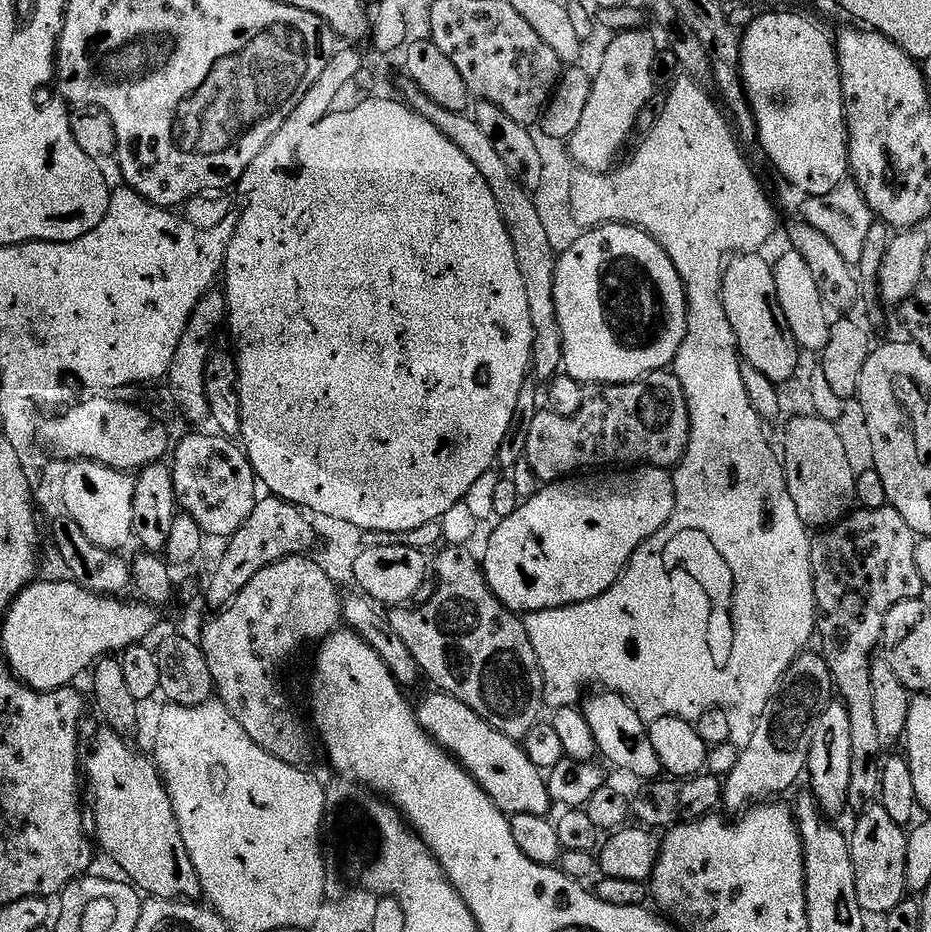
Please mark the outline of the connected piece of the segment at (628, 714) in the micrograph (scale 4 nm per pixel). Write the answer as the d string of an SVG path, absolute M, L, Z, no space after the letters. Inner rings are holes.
M600 690L597 693L597 696L589 695L583 701L582 711L590 730L593 731L599 755L601 757L604 755L614 767L621 768L632 776L659 777L662 772L660 759L658 754L654 754L654 746L650 746L645 720L619 692Z

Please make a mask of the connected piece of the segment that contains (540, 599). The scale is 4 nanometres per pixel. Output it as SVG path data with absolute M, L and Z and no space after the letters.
M647 466L617 472L620 472L617 476L588 474L583 478L545 483L533 496L527 497L514 514L501 519L482 553L482 567L490 590L510 611L541 612L598 598L616 585L633 554L666 526L676 505L673 473L667 468Z

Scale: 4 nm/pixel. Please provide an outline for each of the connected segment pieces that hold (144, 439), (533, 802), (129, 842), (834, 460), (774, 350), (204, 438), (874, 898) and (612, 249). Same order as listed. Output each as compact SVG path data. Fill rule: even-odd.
M96 394L93 400L80 404L77 408L69 407L61 420L52 420L45 428L41 427L38 432L39 439L43 442L49 453L58 460L75 462L78 460L93 460L107 468L117 468L120 472L129 474L144 468L148 464L159 464L169 455L168 428L156 416L151 416L144 408L136 404L127 404L124 400L107 400L107 395Z
M447 694L435 695L426 697L418 704L420 725L428 731L428 735L456 758L505 814L547 817L548 808L553 807L553 802L548 793L545 773L536 768L530 758L526 758L523 747L494 726L490 726L488 721L483 720L458 698Z
M103 730L92 740L92 749L87 749L86 759L83 761L82 768L86 773L86 784L92 787L92 812L90 808L90 820L96 823L96 836L94 832L94 840L98 845L99 851L100 848L125 872L123 875L127 877L129 881L137 889L143 890L145 893L148 891L147 895L149 897L155 898L157 900L180 900L183 898L188 902L196 902L201 899L202 893L200 891L200 879L198 874L194 870L194 862L190 862L190 854L186 850L186 842L182 842L182 830L178 830L178 818L174 814L174 806L170 802L168 797L168 790L164 787L164 778L163 775L155 763L152 764L143 756L140 752L135 752L130 745L127 744L125 737L119 732L114 732L111 730Z
M815 415L791 417L784 434L782 463L787 490L798 509L798 518L812 530L827 530L839 524L853 509L856 477L846 444L833 421ZM853 504L853 505L852 505Z
M736 254L727 261L722 282L722 306L726 310L726 318L730 318L730 326L736 335L736 347L740 350L743 363L754 370L762 370L770 382L777 386L787 384L797 374L802 351L796 344L794 334L788 328L787 318L779 304L778 288L775 286L773 265L767 264L760 254Z
M190 434L172 452L177 505L183 515L192 516L205 537L231 538L250 518L258 499L258 481L247 453L231 439L215 434Z
M881 806L863 809L860 821L850 832L850 847L854 862L854 886L858 890L858 902L865 913L887 914L906 898L909 891L906 882L906 858L909 833L894 822Z
M605 224L585 231L572 249L559 253L554 302L564 343L563 371L584 386L628 384L652 372L663 372L675 361L688 329L688 295L674 262L640 228Z

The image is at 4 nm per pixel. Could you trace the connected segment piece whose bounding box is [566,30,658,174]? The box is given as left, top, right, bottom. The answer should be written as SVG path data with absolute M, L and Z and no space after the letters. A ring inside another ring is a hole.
M647 30L621 32L613 35L608 49L604 52L604 61L600 69L594 72L590 102L586 102L586 110L582 114L582 122L578 122L578 130L574 130L572 139L567 141L566 148L571 153L572 159L583 171L608 174L613 171L616 159L624 152L628 139L637 131L639 112L648 105L648 100L654 93L651 82L651 71L658 51L656 40Z

